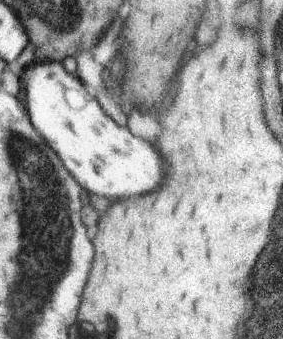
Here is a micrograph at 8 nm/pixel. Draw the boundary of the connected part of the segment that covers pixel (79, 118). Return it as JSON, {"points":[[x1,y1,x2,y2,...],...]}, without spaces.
{"points":[[35,60,27,65,20,79,35,131,51,145,83,189,109,200,123,200,149,193,161,183,163,171,155,147,111,121,82,81,71,73,68,63]]}

